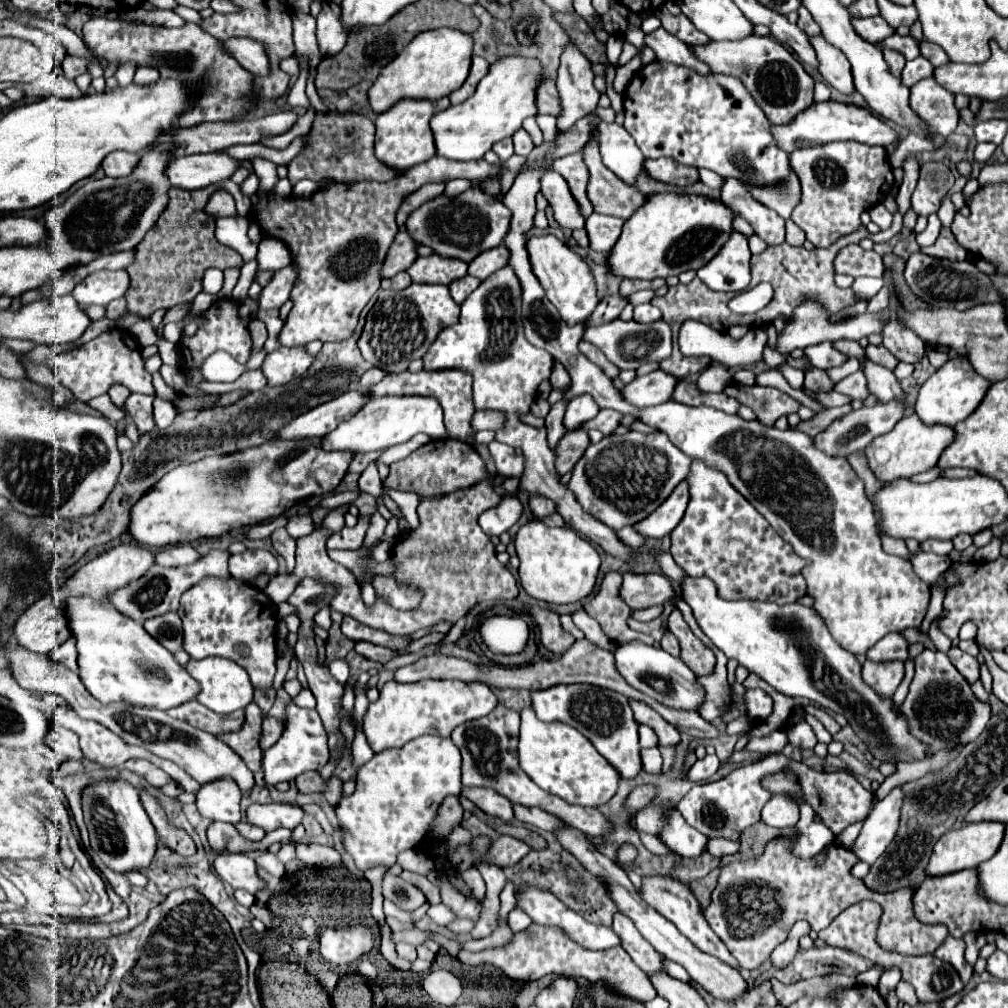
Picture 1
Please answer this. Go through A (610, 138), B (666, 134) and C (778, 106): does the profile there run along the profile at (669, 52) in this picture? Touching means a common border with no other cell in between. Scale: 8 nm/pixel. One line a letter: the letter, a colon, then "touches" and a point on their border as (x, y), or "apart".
A: apart
B: touches (685, 67)
C: touches (702, 60)

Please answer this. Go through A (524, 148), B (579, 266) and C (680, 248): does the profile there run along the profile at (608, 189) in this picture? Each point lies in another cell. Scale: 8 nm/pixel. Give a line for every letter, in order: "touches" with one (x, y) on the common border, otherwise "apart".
A: apart
B: apart
C: touches (637, 209)

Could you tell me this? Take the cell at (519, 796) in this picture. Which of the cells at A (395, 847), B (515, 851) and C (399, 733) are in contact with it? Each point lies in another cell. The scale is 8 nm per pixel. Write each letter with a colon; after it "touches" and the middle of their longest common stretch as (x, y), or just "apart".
A: touches (461, 759)
B: apart
C: touches (472, 719)

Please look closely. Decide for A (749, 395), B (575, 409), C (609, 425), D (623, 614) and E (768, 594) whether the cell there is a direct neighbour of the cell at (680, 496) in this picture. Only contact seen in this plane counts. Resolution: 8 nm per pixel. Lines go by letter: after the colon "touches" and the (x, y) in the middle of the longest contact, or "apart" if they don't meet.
A: apart
B: apart
C: apart
D: apart
E: touches (686, 506)

